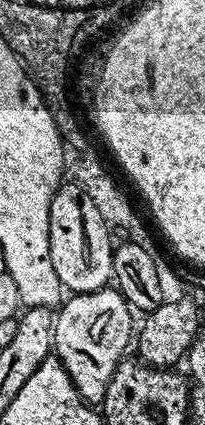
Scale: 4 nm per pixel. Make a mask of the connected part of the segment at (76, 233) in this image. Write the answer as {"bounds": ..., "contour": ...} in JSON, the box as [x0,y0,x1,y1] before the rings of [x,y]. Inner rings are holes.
{"bounds":[50,183,113,293],"contour":[[[79,183],[61,184],[50,199],[50,259],[61,286],[72,293],[89,293],[105,288],[113,280],[113,234],[102,219],[94,199]]]}

